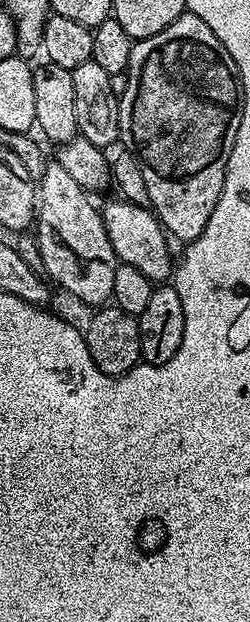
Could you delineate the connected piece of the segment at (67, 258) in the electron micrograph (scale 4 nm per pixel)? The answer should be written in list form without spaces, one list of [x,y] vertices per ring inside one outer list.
[[[46,163],[39,177],[35,235],[48,279],[85,304],[105,306],[113,299],[115,270],[119,261],[111,246],[111,238],[107,238],[105,220],[98,205],[89,201],[89,196],[90,193],[79,186],[79,182],[75,182],[61,164]]]

